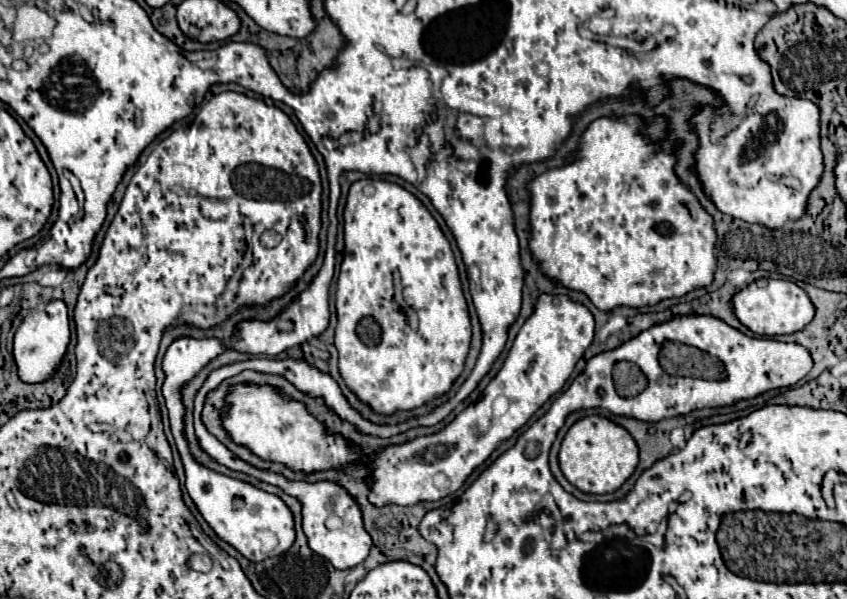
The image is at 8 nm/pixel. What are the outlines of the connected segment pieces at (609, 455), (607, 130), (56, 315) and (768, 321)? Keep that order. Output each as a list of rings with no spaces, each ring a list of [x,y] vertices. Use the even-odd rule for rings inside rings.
[[[583,417],[573,423],[559,449],[559,465],[571,485],[585,493],[611,493],[619,489],[637,467],[637,445],[621,425],[599,417]]]
[[[637,117],[597,119],[583,133],[579,155],[575,157],[575,161],[571,165],[565,165],[563,169],[545,171],[543,175],[533,179],[533,183],[529,183],[531,201],[533,201],[531,203],[531,227],[533,227],[533,233],[531,233],[529,249],[531,249],[533,257],[541,263],[541,271],[545,275],[553,277],[555,281],[559,281],[561,285],[565,285],[569,289],[583,291],[593,301],[593,305],[599,307],[601,311],[611,311],[613,307],[619,307],[619,305],[629,305],[629,307],[655,305],[661,299],[685,295],[687,291],[693,291],[697,287],[707,287],[713,281],[713,273],[715,273],[715,241],[717,241],[717,235],[713,231],[713,219],[699,207],[695,195],[677,181],[677,177],[673,173],[675,159],[667,151],[671,147],[671,143],[663,143],[661,153],[655,153],[655,147],[649,145],[647,139],[657,139],[657,137],[663,137],[663,135],[665,135],[665,121],[661,117],[657,117],[649,127],[643,127]],[[653,269],[659,269],[661,273],[657,277],[653,277],[651,275]]]
[[[53,301],[51,307],[45,307],[35,317],[25,319],[21,323],[21,327],[17,329],[15,341],[13,341],[13,357],[15,357],[19,379],[29,385],[43,383],[43,381],[51,379],[59,371],[59,367],[65,359],[69,339],[71,339],[69,311],[67,311],[65,301]]]
[[[757,279],[745,289],[737,291],[731,299],[735,317],[755,335],[785,335],[803,329],[815,315],[815,307],[807,293],[791,281]]]

